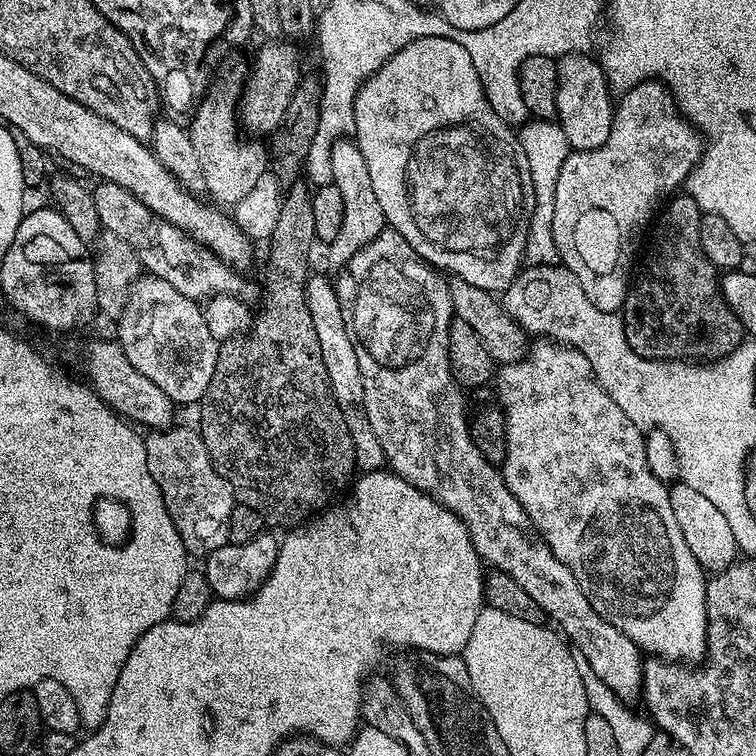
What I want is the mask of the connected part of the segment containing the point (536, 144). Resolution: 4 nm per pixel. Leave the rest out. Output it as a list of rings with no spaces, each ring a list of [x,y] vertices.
[[[538,119],[527,121],[521,125],[518,135],[520,145],[526,152],[535,196],[535,208],[532,211],[530,226],[527,228],[524,264],[527,267],[555,264],[559,261],[559,256],[553,240],[554,193],[557,190],[559,171],[562,170],[562,165],[566,162],[571,148],[565,131],[557,121]]]

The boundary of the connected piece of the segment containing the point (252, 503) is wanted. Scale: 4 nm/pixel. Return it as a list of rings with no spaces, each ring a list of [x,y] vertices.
[[[298,179],[288,185],[284,192],[284,202],[281,213],[278,214],[278,223],[274,226],[274,234],[266,241],[268,248],[268,264],[266,266],[266,298],[264,304],[253,319],[253,325],[244,335],[221,341],[218,359],[214,366],[214,375],[206,388],[206,394],[200,401],[200,424],[198,431],[206,444],[207,453],[214,462],[218,474],[231,486],[232,497],[235,503],[249,506],[263,516],[265,523],[276,526],[292,528],[322,509],[325,509],[330,501],[344,486],[351,483],[356,470],[356,455],[354,454],[353,438],[346,427],[342,412],[338,408],[333,390],[330,386],[329,374],[326,371],[322,359],[322,348],[319,345],[318,334],[315,333],[314,322],[311,321],[310,310],[306,306],[305,283],[308,281],[310,269],[308,269],[308,255],[312,252],[312,244],[317,243],[316,231],[314,230],[314,206],[312,205],[312,192],[309,185],[303,179]]]

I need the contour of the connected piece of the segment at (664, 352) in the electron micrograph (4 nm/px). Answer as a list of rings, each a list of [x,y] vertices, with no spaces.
[[[673,195],[655,217],[656,233],[652,236],[652,249],[648,252],[644,273],[631,281],[622,309],[624,329],[630,346],[647,360],[704,362],[709,358],[719,358],[733,352],[746,339],[742,322],[734,314],[734,310],[730,310],[720,292],[718,270],[708,261],[706,254],[702,254],[701,215],[698,202],[693,196]]]

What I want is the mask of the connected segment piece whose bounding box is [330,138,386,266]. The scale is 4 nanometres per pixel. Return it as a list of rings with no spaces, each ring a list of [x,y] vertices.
[[[343,138],[333,144],[332,154],[333,180],[338,194],[342,194],[342,230],[338,230],[338,238],[330,241],[332,260],[340,266],[347,265],[349,258],[358,250],[362,250],[378,234],[385,231],[386,221],[382,214],[382,206],[374,194],[374,186],[370,183],[370,170],[366,170],[366,158],[362,158],[362,150],[355,139]]]

